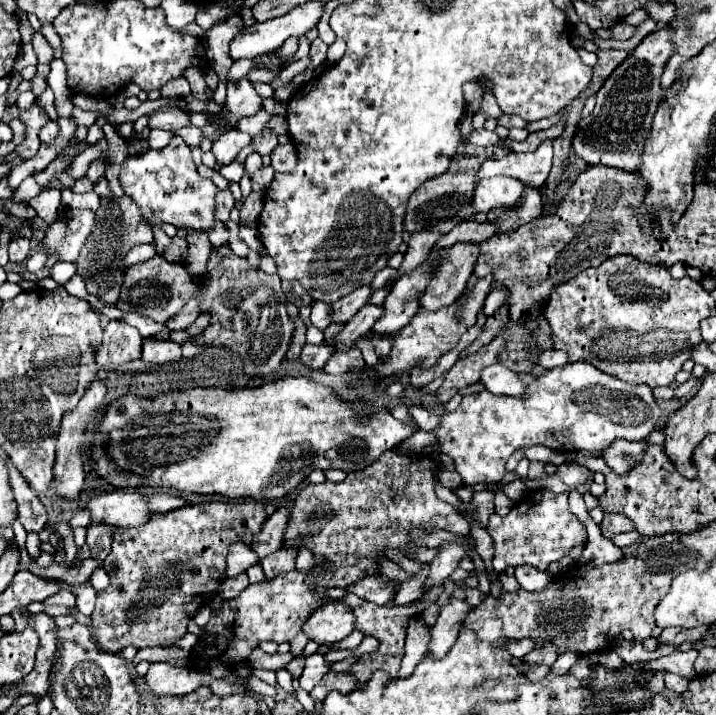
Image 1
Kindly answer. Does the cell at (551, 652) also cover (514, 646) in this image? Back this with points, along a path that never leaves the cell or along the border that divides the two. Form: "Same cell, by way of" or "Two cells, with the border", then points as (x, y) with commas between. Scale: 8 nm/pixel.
Two cells, with the border (522, 660), (523, 657), (526, 657), (529, 653), (532, 653), (534, 652), (534, 650), (537, 650), (538, 646)

